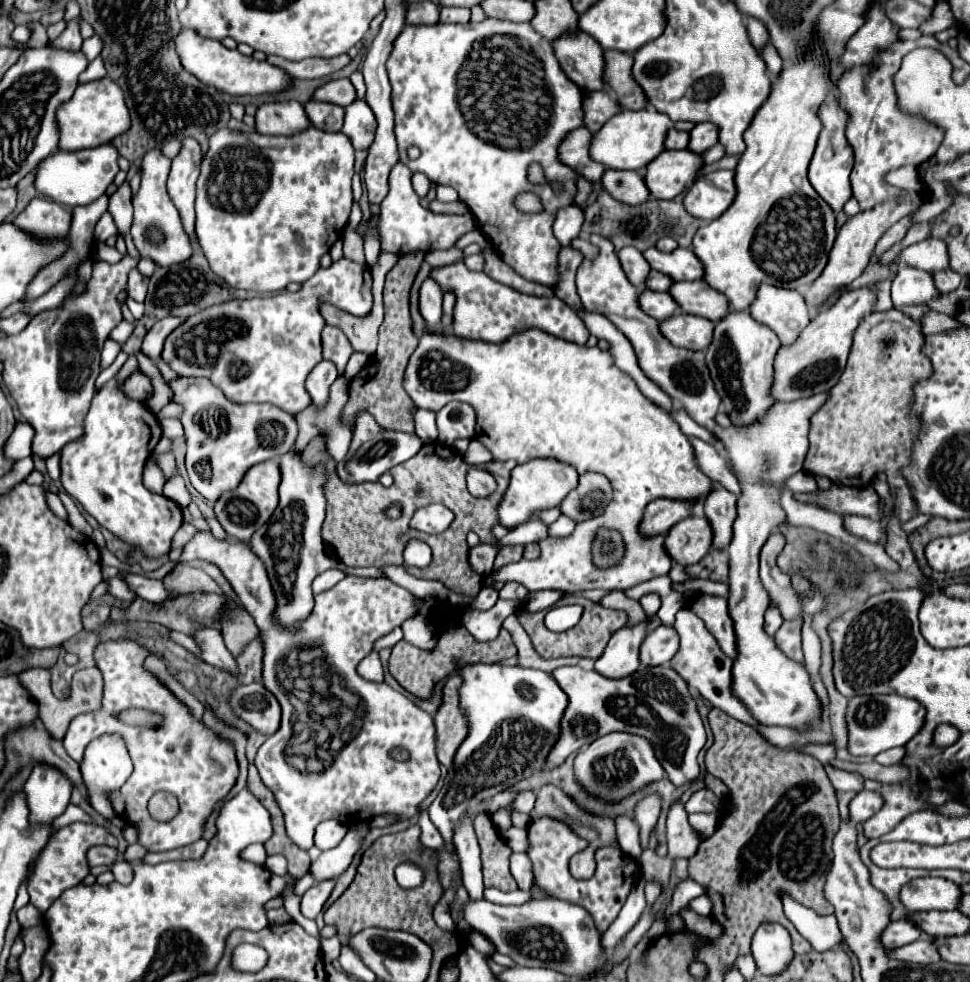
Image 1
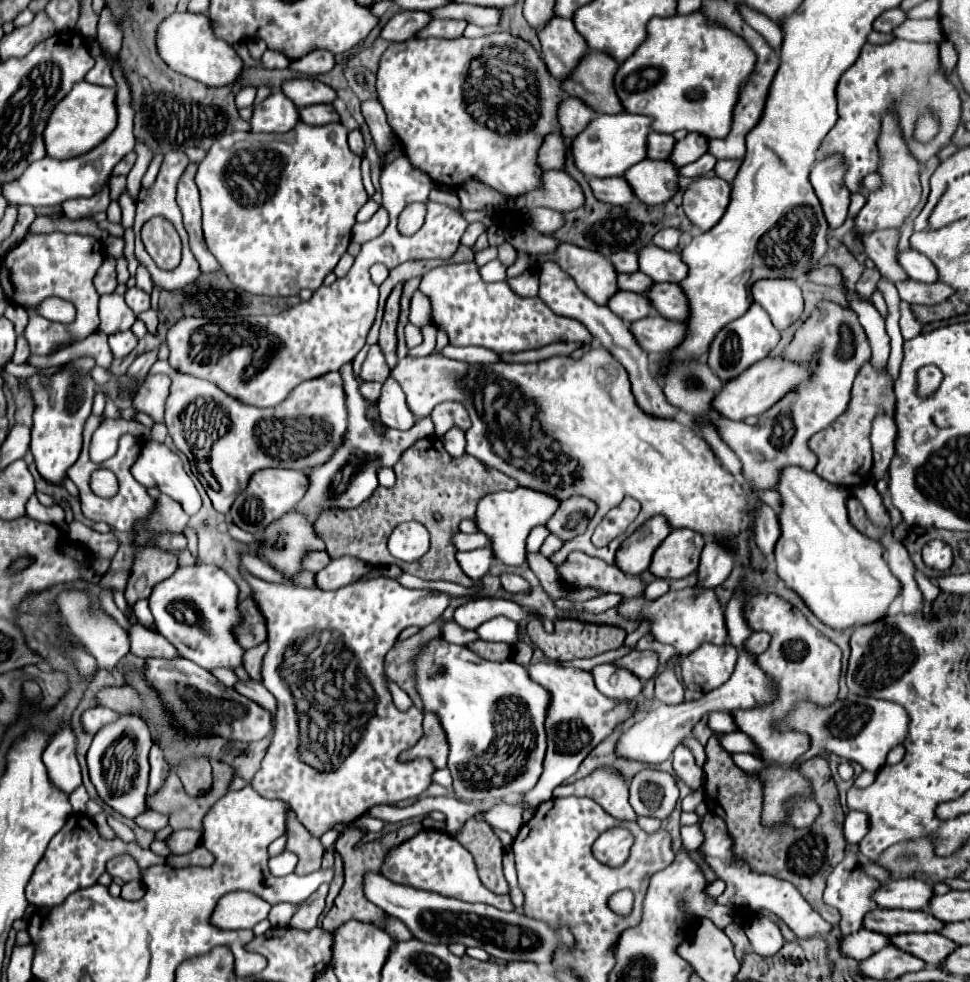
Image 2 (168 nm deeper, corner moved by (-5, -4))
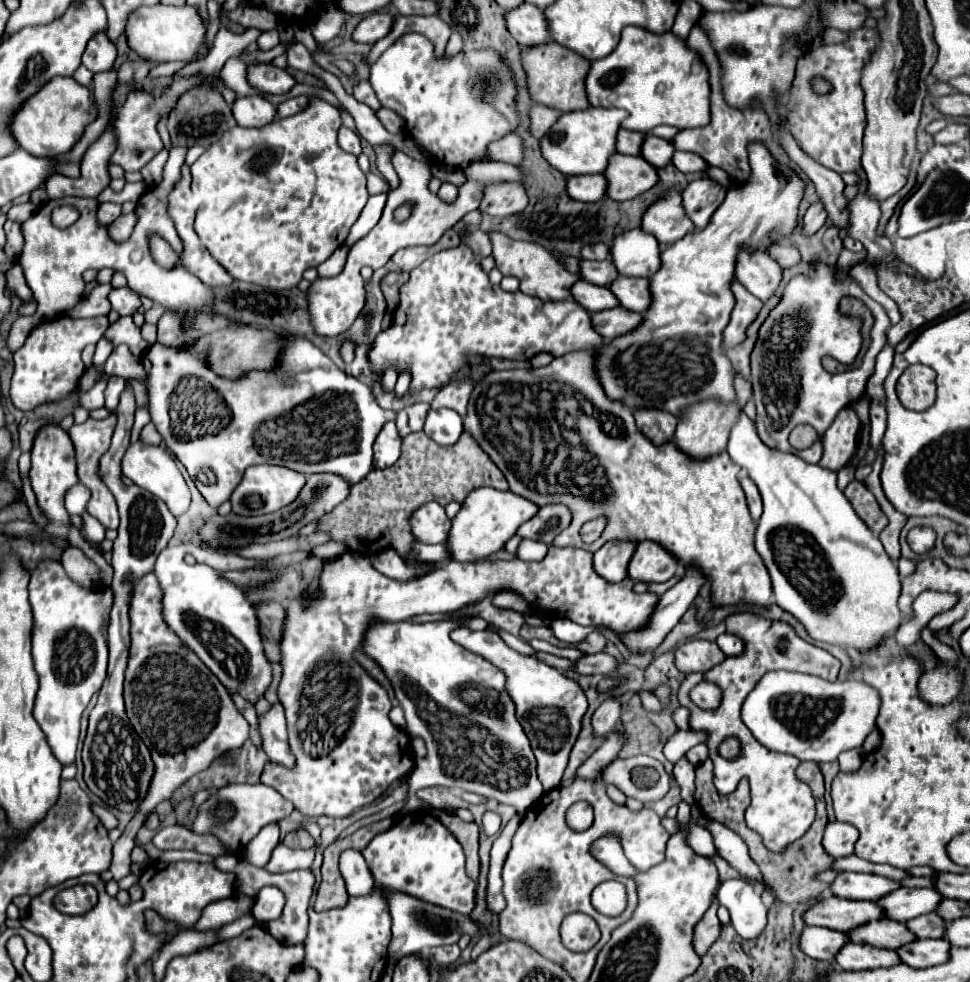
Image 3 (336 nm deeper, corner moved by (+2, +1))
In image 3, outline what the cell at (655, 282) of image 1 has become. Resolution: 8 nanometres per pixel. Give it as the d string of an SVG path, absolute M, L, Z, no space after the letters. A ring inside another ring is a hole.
M581 260L579 262L579 278L597 284L597 286L607 286L611 280L617 278L615 266L611 266L611 260Z

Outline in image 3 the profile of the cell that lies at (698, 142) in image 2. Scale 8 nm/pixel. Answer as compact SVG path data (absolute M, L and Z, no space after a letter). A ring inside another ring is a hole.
M647 134L641 144L641 158L645 158L655 168L663 168L665 164L669 164L673 152L675 152L675 148L671 148L671 144L667 140L657 138L653 134Z

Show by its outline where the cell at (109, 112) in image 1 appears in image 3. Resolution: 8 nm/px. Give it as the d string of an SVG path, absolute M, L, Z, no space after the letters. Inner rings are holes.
M51 78L43 90L35 92L27 102L19 106L15 116L9 122L9 132L15 138L17 146L37 158L53 158L57 154L69 152L75 142L83 136L85 126L95 120L97 112L93 106L91 90L77 84L73 78Z

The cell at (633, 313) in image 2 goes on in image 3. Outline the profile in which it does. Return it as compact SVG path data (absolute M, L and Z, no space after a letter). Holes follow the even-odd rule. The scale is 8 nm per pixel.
M577 280L571 286L571 296L579 306L583 306L589 312L599 312L599 310L607 310L607 308L617 306L613 294L607 288L595 286L595 284L589 284L583 280Z

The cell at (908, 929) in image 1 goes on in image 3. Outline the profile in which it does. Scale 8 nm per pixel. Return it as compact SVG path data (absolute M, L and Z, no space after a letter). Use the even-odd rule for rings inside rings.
M807 926L799 936L799 948L803 954L815 960L833 960L835 954L849 942L847 934L839 934L821 926Z

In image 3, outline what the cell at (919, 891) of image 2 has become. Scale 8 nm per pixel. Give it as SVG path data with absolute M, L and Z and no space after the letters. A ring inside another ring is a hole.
M841 872L829 884L833 896L849 900L877 900L895 888L899 888L899 884L891 878L861 872Z

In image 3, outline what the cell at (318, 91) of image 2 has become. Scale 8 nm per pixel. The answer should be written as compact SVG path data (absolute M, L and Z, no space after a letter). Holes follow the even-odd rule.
M249 64L247 82L251 88L259 90L261 94L275 94L275 96L287 94L295 86L291 74L273 64Z

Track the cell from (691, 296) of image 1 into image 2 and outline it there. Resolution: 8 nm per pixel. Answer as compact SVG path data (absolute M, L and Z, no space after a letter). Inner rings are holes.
M656 283L646 293L646 297L654 303L654 309L666 319L684 321L690 317L688 299L686 299L682 287L676 283Z

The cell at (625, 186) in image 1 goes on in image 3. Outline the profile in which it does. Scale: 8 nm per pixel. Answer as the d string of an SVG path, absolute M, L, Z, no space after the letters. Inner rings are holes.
M603 174L567 178L567 194L579 202L595 202L603 198L605 188L607 188L607 180L603 180Z

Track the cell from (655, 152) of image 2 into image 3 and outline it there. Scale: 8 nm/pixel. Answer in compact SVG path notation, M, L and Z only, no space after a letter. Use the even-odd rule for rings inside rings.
M619 130L617 134L617 142L615 142L615 150L619 154L631 154L631 156L639 156L639 142L643 142L643 134L635 134L631 130Z

